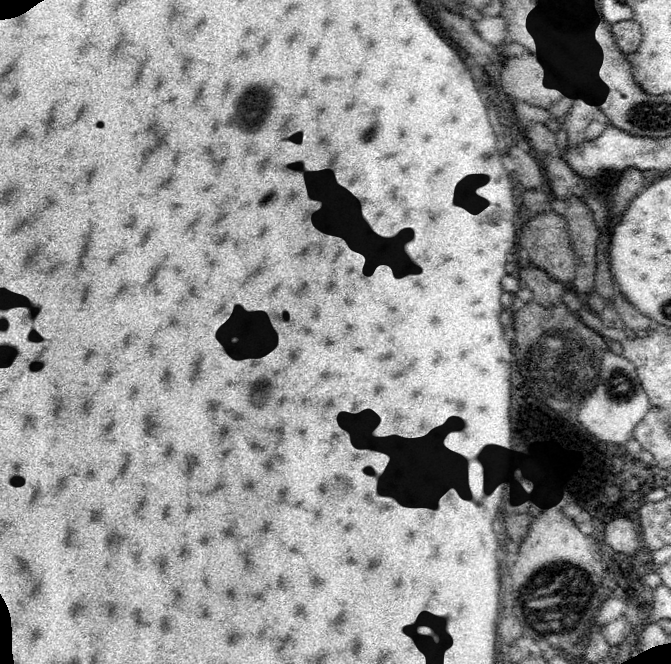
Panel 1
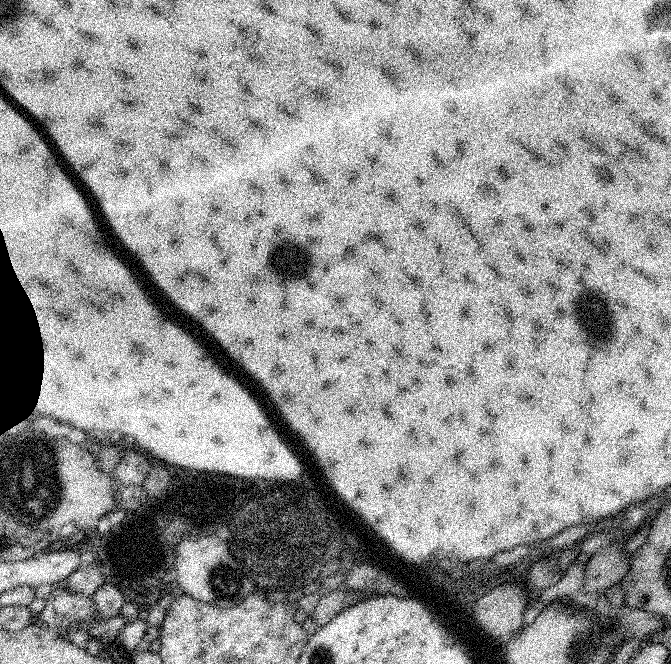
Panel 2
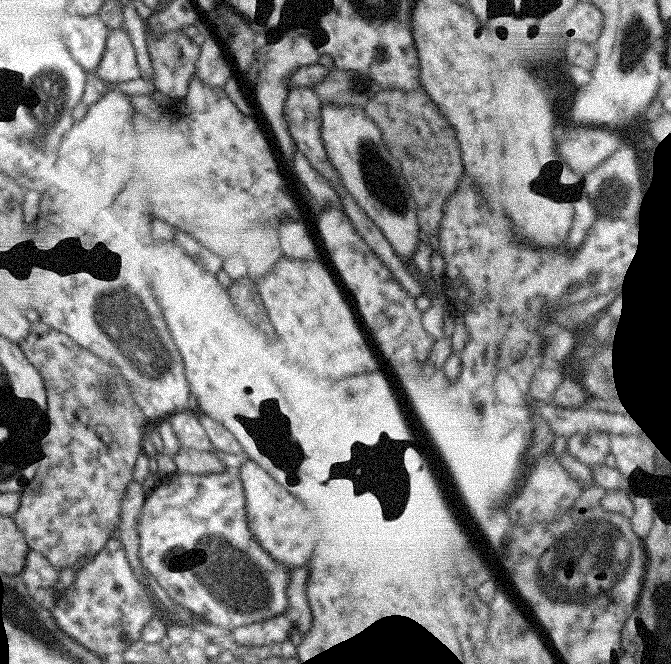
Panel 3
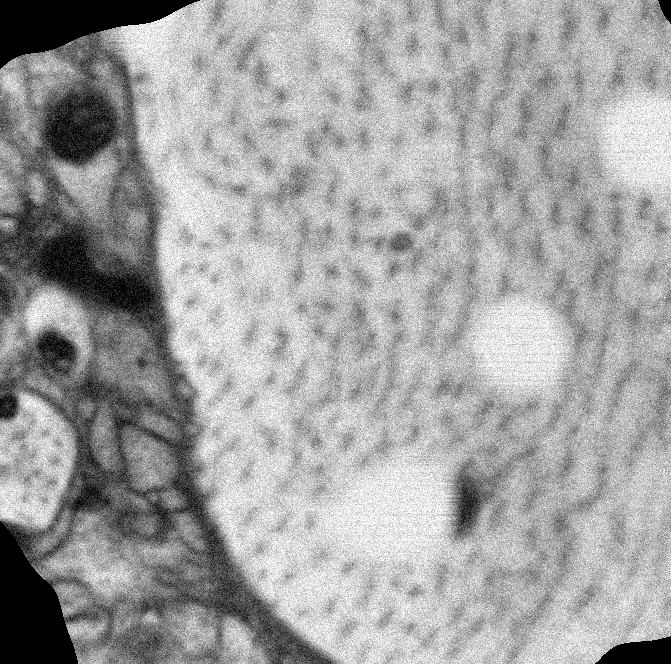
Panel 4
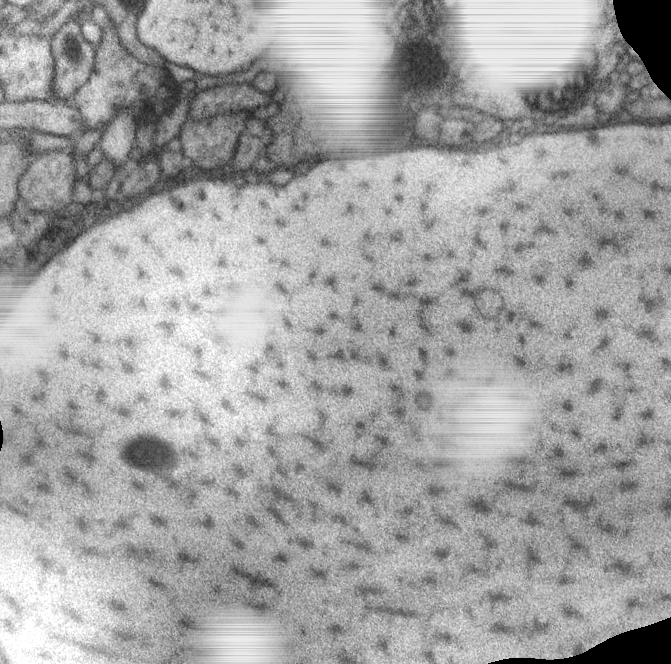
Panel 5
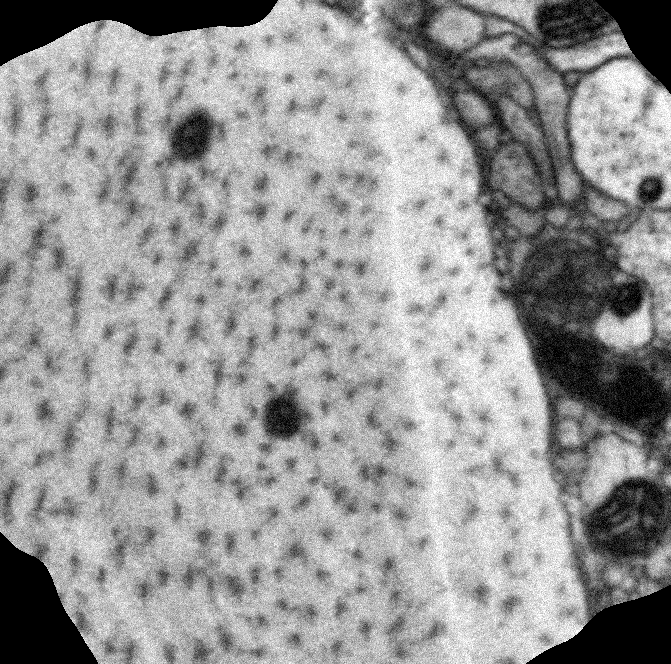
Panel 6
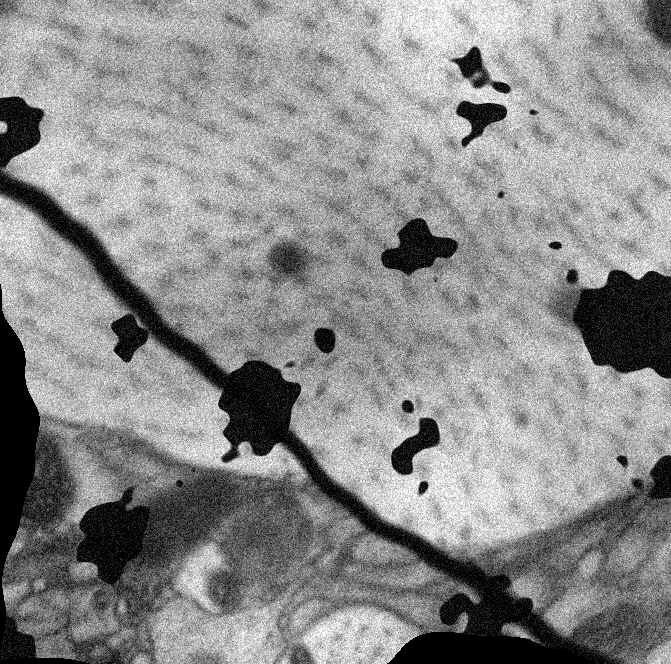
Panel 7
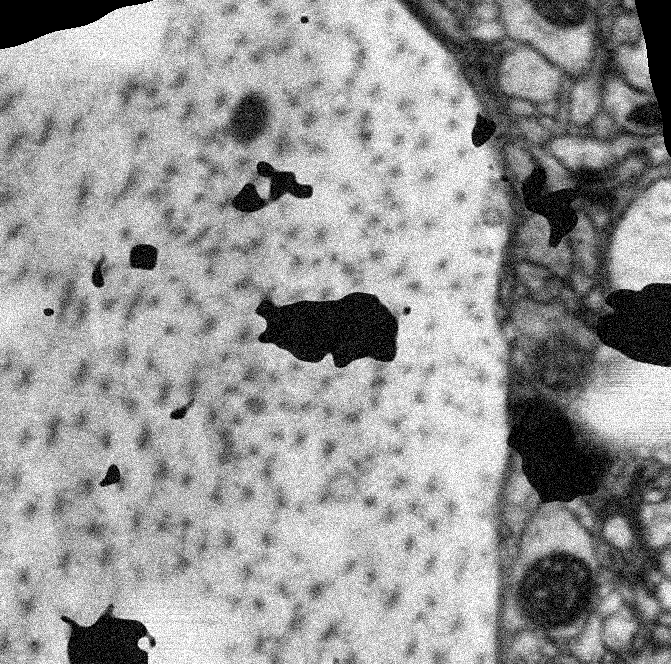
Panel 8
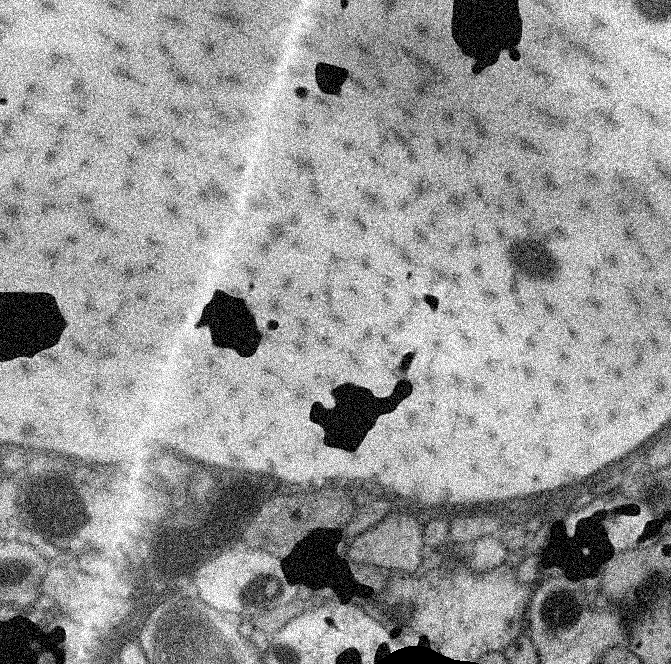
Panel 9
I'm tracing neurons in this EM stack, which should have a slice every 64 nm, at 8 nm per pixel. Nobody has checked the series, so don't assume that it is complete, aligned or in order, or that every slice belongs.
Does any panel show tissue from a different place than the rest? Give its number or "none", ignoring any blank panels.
3

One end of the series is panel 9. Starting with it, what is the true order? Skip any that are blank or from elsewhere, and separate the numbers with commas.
9, 4, 5, 8, 1, 7, 6, 2

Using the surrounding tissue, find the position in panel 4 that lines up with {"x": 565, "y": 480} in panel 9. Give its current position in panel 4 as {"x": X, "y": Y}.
{"x": 270, "y": 600}

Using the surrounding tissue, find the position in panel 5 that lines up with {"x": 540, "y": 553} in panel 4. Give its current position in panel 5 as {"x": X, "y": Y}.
{"x": 112, "y": 534}

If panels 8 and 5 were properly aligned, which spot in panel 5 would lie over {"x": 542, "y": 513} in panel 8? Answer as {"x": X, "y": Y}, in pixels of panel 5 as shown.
{"x": 483, "y": 101}

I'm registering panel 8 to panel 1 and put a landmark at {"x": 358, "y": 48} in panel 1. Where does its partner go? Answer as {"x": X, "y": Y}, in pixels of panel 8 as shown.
{"x": 357, "y": 48}

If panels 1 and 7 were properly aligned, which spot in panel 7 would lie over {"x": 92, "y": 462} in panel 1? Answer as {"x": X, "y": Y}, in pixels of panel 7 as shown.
{"x": 247, "y": 80}

